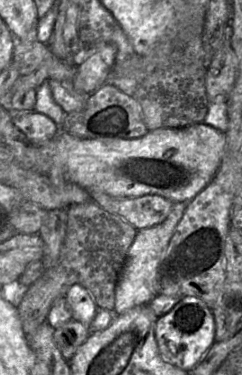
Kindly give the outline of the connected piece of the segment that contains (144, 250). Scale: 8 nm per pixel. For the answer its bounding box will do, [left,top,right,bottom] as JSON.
[113,202,186,316]

